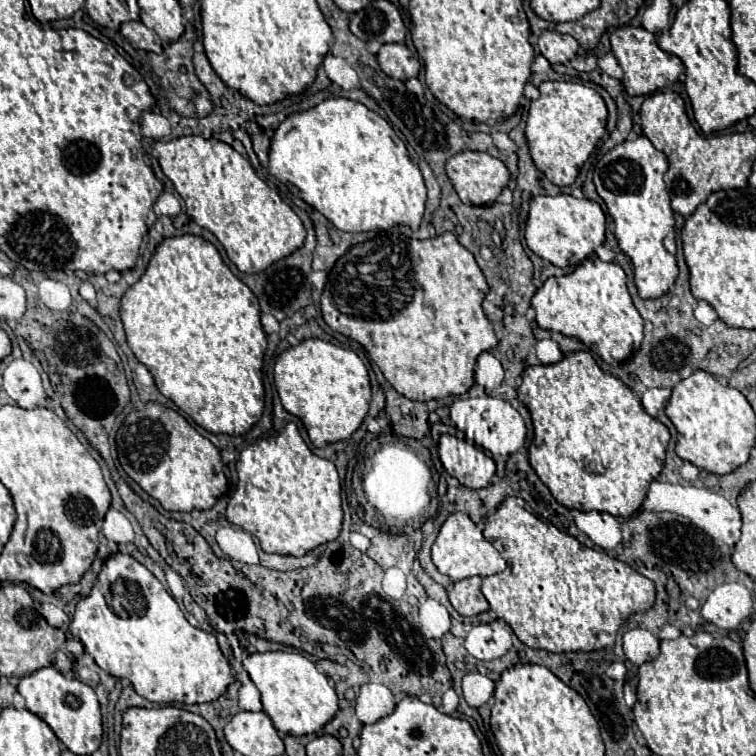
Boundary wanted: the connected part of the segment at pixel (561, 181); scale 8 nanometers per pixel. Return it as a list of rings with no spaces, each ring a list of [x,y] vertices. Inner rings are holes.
[[[545,81],[539,85],[539,91],[541,97],[537,101],[531,101],[525,127],[529,155],[535,167],[541,173],[545,173],[545,177],[551,183],[559,187],[573,185],[581,165],[589,159],[597,141],[605,133],[607,123],[605,101],[595,89],[585,87],[581,83]]]

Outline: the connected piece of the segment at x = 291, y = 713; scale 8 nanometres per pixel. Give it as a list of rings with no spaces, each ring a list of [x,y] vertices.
[[[269,651],[253,653],[243,661],[245,671],[261,693],[263,711],[271,717],[273,727],[287,735],[309,735],[319,733],[339,709],[337,693],[329,685],[329,679],[317,671],[315,663],[299,653]]]

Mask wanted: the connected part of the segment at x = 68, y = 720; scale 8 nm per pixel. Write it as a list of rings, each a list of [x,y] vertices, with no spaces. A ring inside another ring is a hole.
[[[53,667],[37,669],[31,675],[25,675],[17,691],[27,701],[27,709],[41,717],[59,741],[75,755],[91,755],[101,744],[101,710],[95,691],[79,679],[67,679]]]

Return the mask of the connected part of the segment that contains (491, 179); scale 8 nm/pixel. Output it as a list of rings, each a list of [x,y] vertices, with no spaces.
[[[461,151],[453,155],[445,171],[465,205],[493,203],[509,181],[507,167],[483,151]]]

